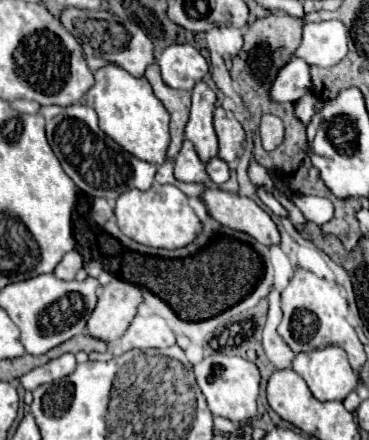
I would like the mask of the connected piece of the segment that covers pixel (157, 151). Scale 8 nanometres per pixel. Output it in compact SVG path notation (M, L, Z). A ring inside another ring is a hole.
M108 64L94 72L94 86L86 92L86 104L96 110L100 118L100 128L126 152L156 166L166 162L166 148L170 144L170 114L164 104L154 96L144 76L136 78L124 68Z

